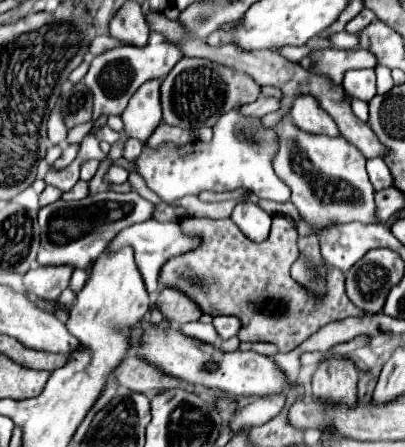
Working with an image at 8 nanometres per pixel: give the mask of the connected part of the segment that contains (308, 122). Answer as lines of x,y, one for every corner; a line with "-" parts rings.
312,95
296,97
292,101
290,117
294,119
296,127
308,133
322,133
328,137
336,137
340,133
334,119
324,109
320,109
320,103

